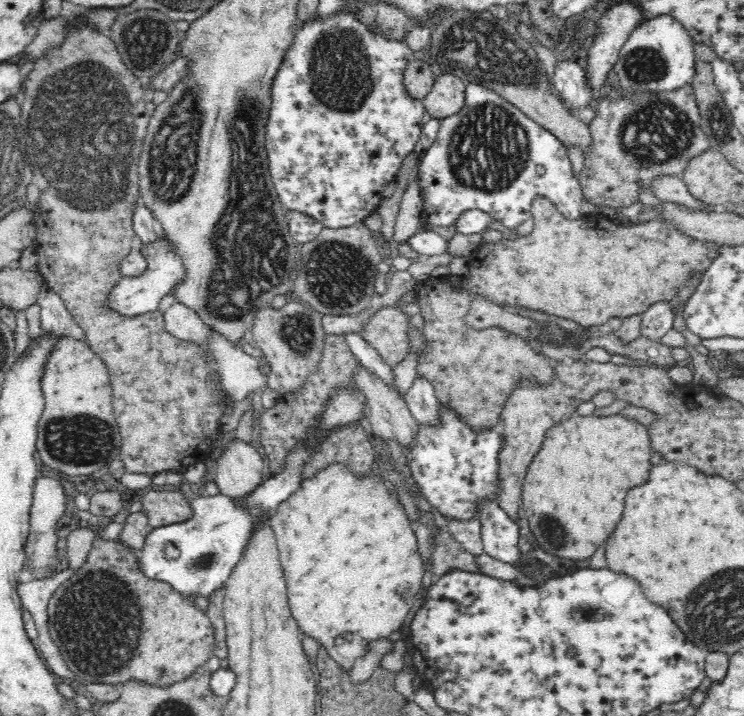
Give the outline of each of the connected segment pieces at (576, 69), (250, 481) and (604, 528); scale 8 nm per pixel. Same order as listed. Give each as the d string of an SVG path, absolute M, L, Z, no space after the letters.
M558 59L554 66L552 87L568 110L590 106L592 92L585 83L584 72L576 62L570 60Z
M232 440L215 461L214 482L220 493L242 500L262 482L262 464L260 453L252 445Z
M573 413L570 418L546 430L542 444L523 476L522 484L522 503L530 522L529 527L544 550L556 556L582 560L592 556L602 540L610 536L614 524L618 524L622 516L628 488L648 480L652 466L650 458L654 452L648 431L640 422L618 413L613 416L578 416Z

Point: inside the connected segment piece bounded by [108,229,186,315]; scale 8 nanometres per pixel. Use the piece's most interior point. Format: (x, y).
(164, 271)

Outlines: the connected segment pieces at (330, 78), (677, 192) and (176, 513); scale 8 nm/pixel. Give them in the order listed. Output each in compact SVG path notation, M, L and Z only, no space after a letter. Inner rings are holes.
M334 14L326 20L318 19L318 16L308 24L297 26L294 32L294 42L286 52L284 60L274 77L272 84L272 108L266 124L265 148L269 162L271 182L275 188L279 200L287 209L298 210L313 216L328 228L348 228L353 224L359 223L376 213L383 199L382 192L392 181L395 181L400 164L406 156L415 151L421 130L424 124L424 114L426 114L423 101L414 100L406 94L402 84L402 75L405 66L413 58L414 52L408 47L406 41L397 42L396 40L384 40L379 34L369 32L365 26L361 26L352 15Z
M658 176L652 184L652 190L662 202L675 203L675 206L681 206L694 212L698 212L698 210L710 212L720 209L718 206L712 205L710 201L694 197L681 176Z
M152 490L141 501L144 503L151 528L186 522L194 516L190 498L186 498L178 490L174 492Z

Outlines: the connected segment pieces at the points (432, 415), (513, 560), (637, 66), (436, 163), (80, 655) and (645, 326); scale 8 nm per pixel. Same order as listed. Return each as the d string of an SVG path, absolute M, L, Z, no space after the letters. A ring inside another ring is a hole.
M420 377L416 378L403 399L420 425L424 427L443 426L441 404L428 381Z
M491 498L475 500L475 509L481 520L484 553L496 560L512 564L517 569L520 564L523 568L536 568L536 570L544 568L542 561L522 557L522 549L519 545L519 525L507 518L495 500Z
M660 14L642 21L628 37L620 50L614 72L622 88L622 94L632 91L665 91L691 82L694 74L694 44L686 27L674 16Z
M467 83L465 95L465 103L460 112L441 119L440 128L433 142L434 144L420 155L416 175L420 178L419 185L423 198L421 230L427 230L427 226L444 227L453 225L462 216L463 212L469 210L483 210L490 214L494 220L501 222L506 228L518 228L522 222L526 222L532 216L531 205L533 204L533 200L538 196L548 199L555 206L555 210L559 212L562 218L566 220L578 220L581 216L580 206L584 202L584 195L578 177L574 176L573 164L569 159L567 146L553 132L540 126L532 117L529 117L522 109L518 109L518 107L508 102L508 100L502 98L495 90L486 88L481 84Z
M90 522L89 524L84 524L84 526L74 525L74 527L87 527L95 535L92 539L92 544L85 563L75 570L72 578L62 582L62 584L54 590L52 596L50 596L47 605L48 621L46 622L48 632L64 659L66 666L68 666L68 670L70 670L72 674L75 674L82 683L101 682L121 684L124 681L134 679L137 681L148 681L148 683L154 683L155 685L166 686L174 681L181 681L187 676L190 676L190 673L194 672L195 668L203 665L211 658L215 644L215 629L210 622L210 617L208 617L206 613L204 614L204 610L201 610L194 600L188 599L184 593L178 591L178 589L174 588L170 583L162 579L148 577L140 566L139 550L133 549L130 545L122 543L122 541L104 540L104 538L102 538L102 534L104 534L104 525Z
M664 299L651 304L642 314L641 336L660 340L674 326L674 312L670 301Z

